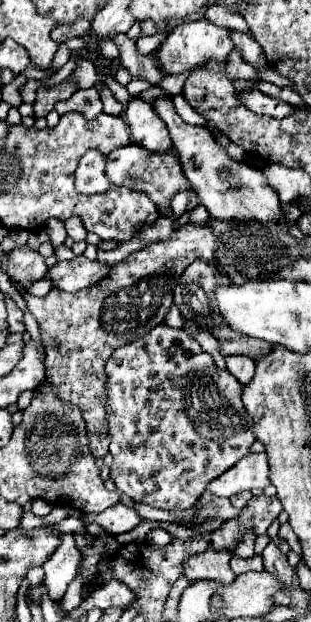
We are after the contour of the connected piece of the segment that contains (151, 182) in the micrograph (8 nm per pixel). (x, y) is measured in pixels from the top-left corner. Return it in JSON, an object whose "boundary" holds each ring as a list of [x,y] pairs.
{"boundary":[[[128,144],[126,148],[118,148],[106,156],[106,176],[114,186],[126,186],[130,190],[144,192],[154,204],[164,212],[170,208],[172,198],[176,192],[190,190],[190,182],[186,182],[186,176],[182,174],[180,162],[174,154],[154,154],[148,150],[142,150],[138,144]]]}

